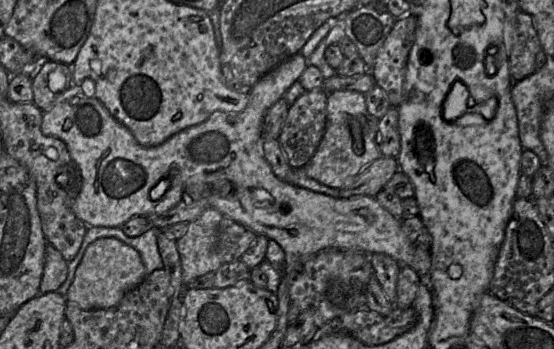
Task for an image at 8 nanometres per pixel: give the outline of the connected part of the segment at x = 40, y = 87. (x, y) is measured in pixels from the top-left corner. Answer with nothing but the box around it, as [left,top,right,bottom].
[33,60,72,112]

